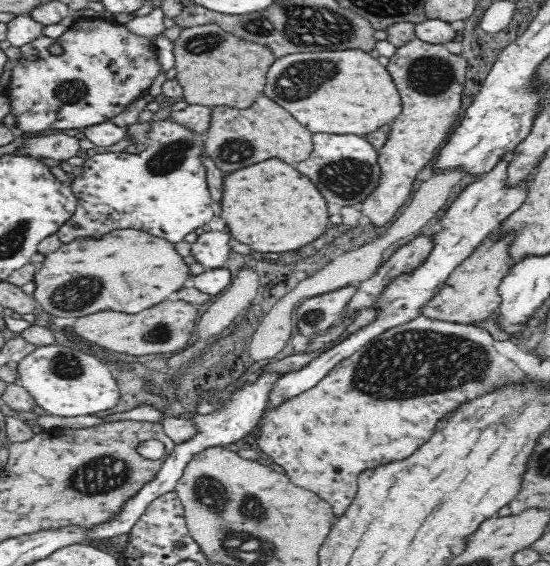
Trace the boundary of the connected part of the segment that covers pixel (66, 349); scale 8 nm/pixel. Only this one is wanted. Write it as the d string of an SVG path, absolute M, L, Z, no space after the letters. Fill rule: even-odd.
M46 344L24 356L17 363L18 383L34 398L47 414L54 416L84 416L114 408L120 391L108 365L79 346Z

